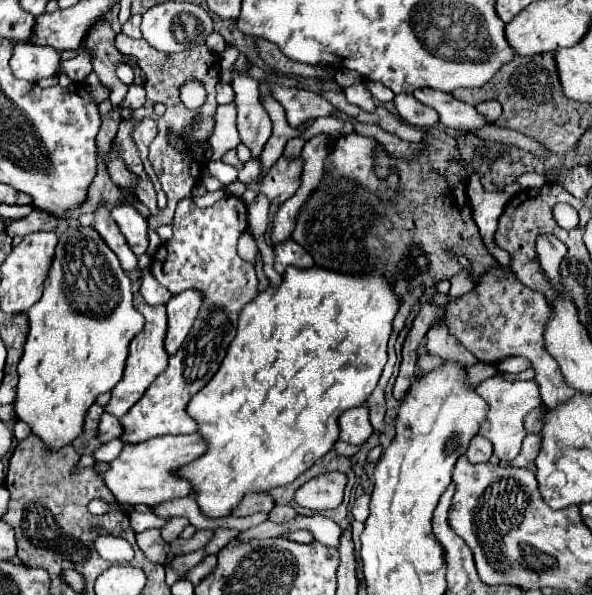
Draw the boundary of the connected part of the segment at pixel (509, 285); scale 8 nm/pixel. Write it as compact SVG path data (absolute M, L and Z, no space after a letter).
M501 267L489 271L479 287L453 301L445 313L445 323L449 325L449 331L475 357L479 357L479 361L501 363L509 357L527 357L535 371L535 380L539 385L543 404L549 409L555 409L567 403L571 393L575 391L565 383L557 367L557 361L544 348L543 333L549 319L551 319L551 305L545 301L545 297L521 285Z

